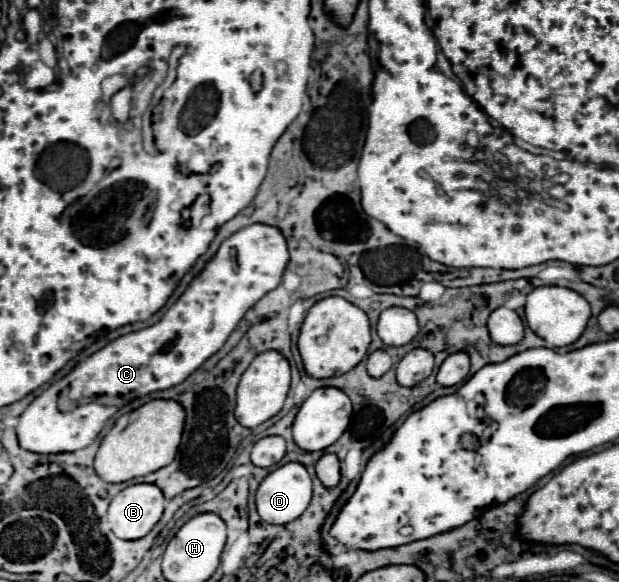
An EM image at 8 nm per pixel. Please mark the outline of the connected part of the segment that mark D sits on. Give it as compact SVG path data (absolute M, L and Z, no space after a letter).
M286 463L282 467L274 469L272 473L268 473L264 477L264 481L260 483L260 487L256 491L256 509L258 509L258 515L266 523L284 525L284 523L298 519L304 513L304 509L310 503L310 497L312 497L312 479L310 479L306 467L302 463Z

